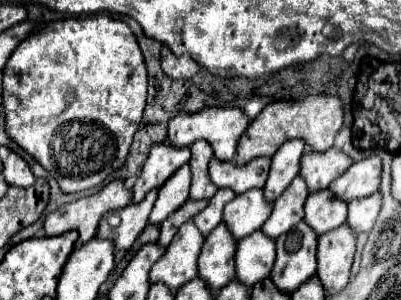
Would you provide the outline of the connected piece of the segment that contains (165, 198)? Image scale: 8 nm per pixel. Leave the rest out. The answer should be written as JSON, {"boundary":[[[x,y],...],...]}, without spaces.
{"boundary":[[[184,164],[182,168],[178,168],[160,188],[158,192],[158,200],[152,208],[150,214],[150,224],[162,224],[178,206],[182,206],[188,200],[190,194],[190,180],[192,180],[192,172],[190,172],[190,164]]]}

